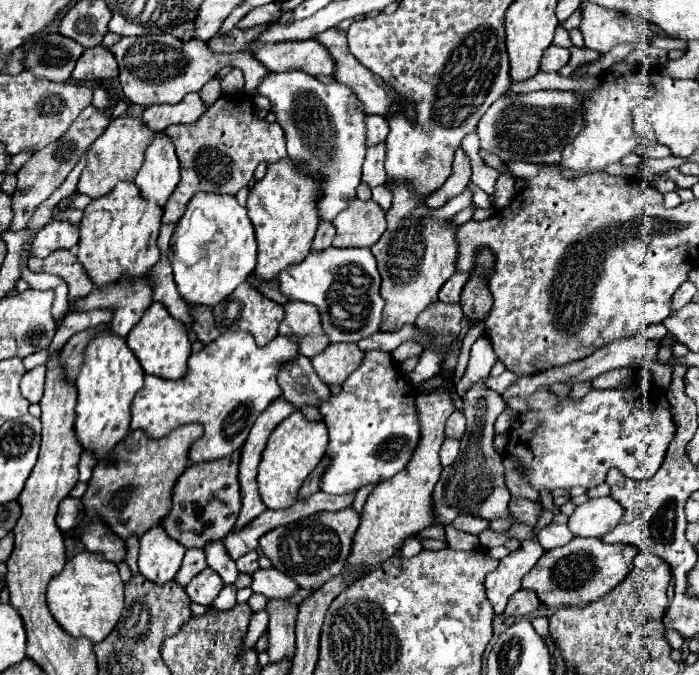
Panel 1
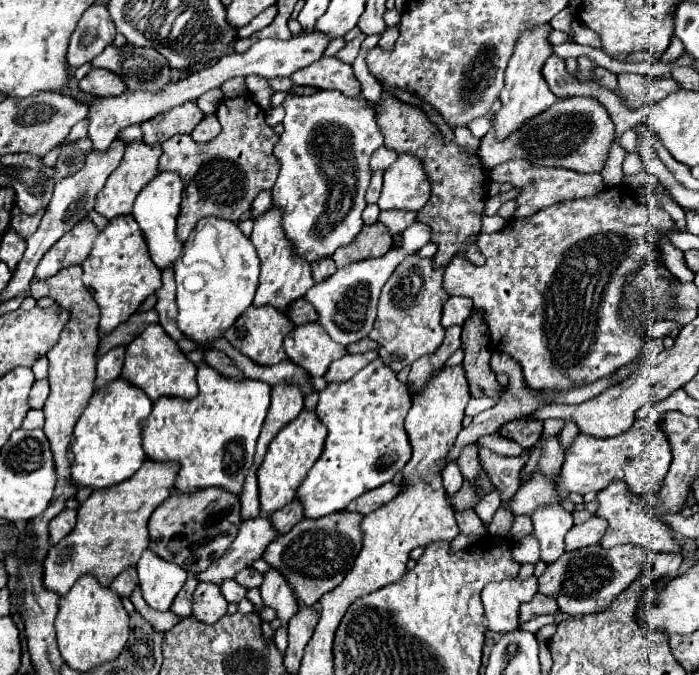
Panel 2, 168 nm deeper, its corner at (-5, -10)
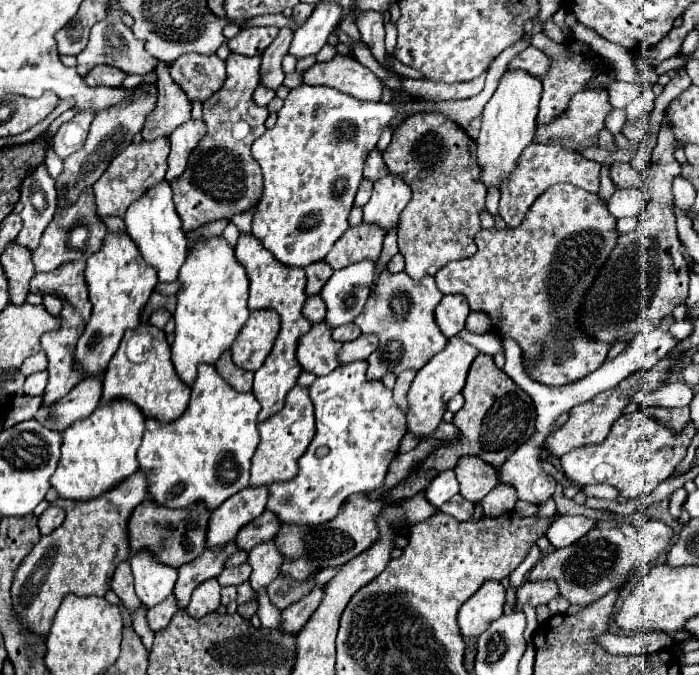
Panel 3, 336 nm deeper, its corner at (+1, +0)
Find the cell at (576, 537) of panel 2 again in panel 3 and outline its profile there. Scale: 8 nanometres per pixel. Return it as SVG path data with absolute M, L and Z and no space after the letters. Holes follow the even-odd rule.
M559 516L547 530L547 538L553 548L567 548L585 536L593 526L595 522L585 516Z

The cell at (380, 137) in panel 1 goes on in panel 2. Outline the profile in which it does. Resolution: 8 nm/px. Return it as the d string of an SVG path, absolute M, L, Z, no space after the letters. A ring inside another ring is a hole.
M381 146L371 156L371 170L385 170L385 168L389 168L389 164L393 164L393 160L397 160L397 152Z

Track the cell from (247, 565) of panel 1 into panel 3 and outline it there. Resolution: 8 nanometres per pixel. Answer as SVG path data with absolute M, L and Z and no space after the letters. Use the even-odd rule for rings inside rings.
M241 564L241 566L233 566L233 568L225 568L217 580L221 586L239 586L243 582L249 580L249 574L251 574L251 566L247 564Z

